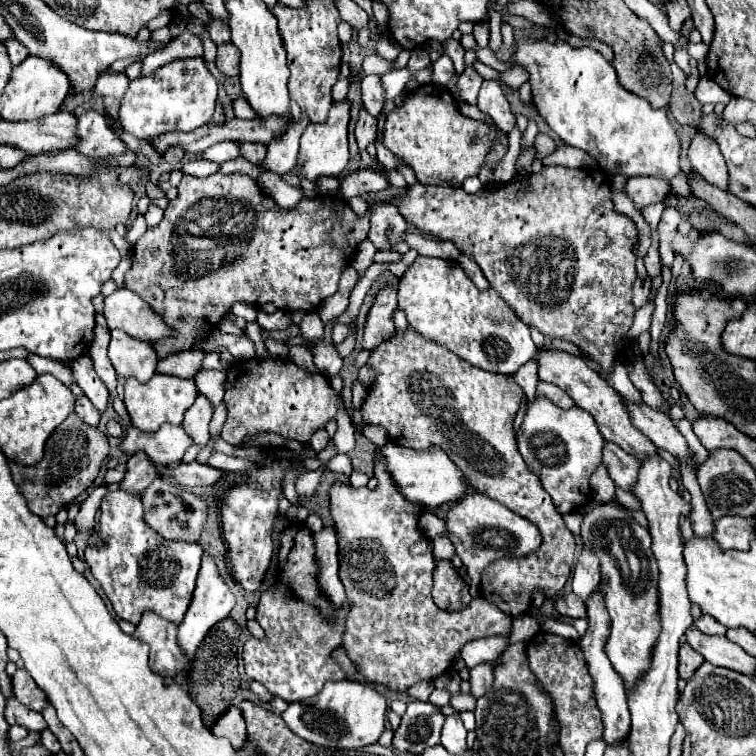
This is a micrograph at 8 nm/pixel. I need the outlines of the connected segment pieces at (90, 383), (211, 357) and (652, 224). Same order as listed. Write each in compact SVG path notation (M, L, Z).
M82 355L80 359L76 359L72 363L72 373L74 373L74 381L78 383L78 387L86 393L86 397L92 401L92 405L104 413L108 407L108 391L104 387L104 383L98 379L92 361Z
M218 351L207 353L205 355L204 361L202 362L202 367L198 372L202 370L224 370L223 366L220 363L220 353Z
M656 203L646 207L643 210L643 217L648 222L651 232L656 232L658 230L658 224L664 208L665 206L663 203Z

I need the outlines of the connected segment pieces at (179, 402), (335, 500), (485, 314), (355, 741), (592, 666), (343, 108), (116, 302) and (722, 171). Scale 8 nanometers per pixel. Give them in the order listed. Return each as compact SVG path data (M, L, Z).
M156 373L148 383L138 383L138 379L134 377L126 379L124 383L124 405L132 417L132 425L148 433L158 431L162 423L180 425L182 415L192 407L196 395L198 389L194 379L182 379L174 375L162 375L162 373Z
M376 453L374 458L374 474L378 485L374 491L370 489L354 489L352 485L336 483L330 489L330 509L332 519L338 531L338 559L340 559L340 581L346 587L346 597L350 601L350 611L346 617L346 633L344 633L344 649L348 657L360 667L360 673L372 681L382 683L394 691L406 691L414 683L434 681L438 675L450 669L456 651L460 651L468 641L492 635L510 635L512 617L488 603L482 597L472 599L468 607L462 611L442 611L434 605L432 599L432 571L436 567L434 561L434 545L420 531L418 517L424 507L418 503L410 503L402 499L398 487L394 487L394 479L386 471L384 457Z
M418 255L400 277L398 303L406 311L410 327L484 371L516 373L538 353L530 329L502 297L492 287L480 291L456 261Z
M354 679L330 681L324 689L310 697L308 701L290 703L282 713L282 719L298 737L320 745L320 747L336 747L336 749L360 749L378 741L384 731L386 719L386 697L380 695L372 685Z
M596 591L596 595L590 599L590 603L586 605L588 607L588 631L580 637L578 641L578 647L582 649L584 653L584 659L586 659L586 665L588 665L588 671L590 671L590 677L594 681L594 697L596 697L596 703L598 703L598 709L602 713L602 725L604 725L604 739L606 743L612 743L612 741L622 741L622 737L630 731L630 711L628 711L628 705L626 705L626 693L624 693L624 679L614 671L604 647L606 647L606 639L610 637L610 621L608 621L608 613L606 613L606 607L602 603L602 593Z
M346 101L342 103L334 103L330 113L328 113L328 119L326 123L322 125L314 125L310 123L306 127L306 131L302 133L302 139L300 139L300 153L298 153L298 163L296 163L296 169L292 169L290 173L284 173L282 179L292 185L292 187L300 187L300 183L304 179L310 179L310 181L318 181L322 177L338 177L348 161L350 161L350 153L348 153L348 111L350 111L350 105Z
M116 289L104 299L104 317L110 329L122 329L140 341L156 343L162 337L174 335L164 319L150 311L150 305L130 289Z
M698 135L692 139L692 145L688 149L688 159L692 163L692 169L698 171L702 177L706 177L712 185L726 189L728 187L728 167L724 163L724 157L718 149L718 143L706 135Z

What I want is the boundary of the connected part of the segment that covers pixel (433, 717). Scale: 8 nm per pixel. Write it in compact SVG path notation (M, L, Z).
M410 701L400 727L394 731L392 747L398 751L412 751L420 755L426 747L434 747L440 743L444 719L446 717L440 709L434 713L432 703Z

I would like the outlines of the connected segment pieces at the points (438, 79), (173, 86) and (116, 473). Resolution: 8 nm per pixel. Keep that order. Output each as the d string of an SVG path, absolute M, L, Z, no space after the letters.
M446 53L440 55L440 59L438 59L436 63L432 63L432 67L434 67L434 75L432 75L432 83L434 83L434 85L446 87L446 85L456 77L452 59L450 59Z
M202 57L174 59L172 63L156 69L152 75L142 75L130 83L120 105L120 119L116 125L138 139L158 137L166 131L194 131L196 127L210 123L216 93L218 83Z
M120 464L116 468L108 470L102 481L102 485L111 485L120 482L125 476L125 473L125 464Z

